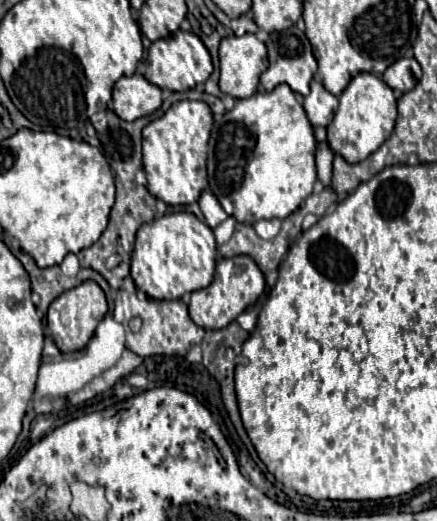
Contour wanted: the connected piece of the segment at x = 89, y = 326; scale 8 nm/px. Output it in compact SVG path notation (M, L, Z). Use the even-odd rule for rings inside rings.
M85 281L63 295L59 295L51 305L47 313L47 329L55 339L55 345L67 353L67 351L81 351L89 343L89 339L95 333L95 327L107 313L107 299L103 289L95 281Z

